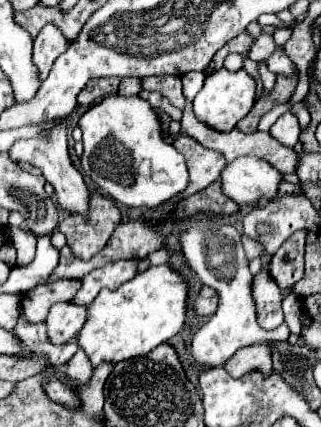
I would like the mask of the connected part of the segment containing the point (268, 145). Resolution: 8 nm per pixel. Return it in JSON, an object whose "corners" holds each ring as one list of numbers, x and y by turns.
{"corners":[[187,102,185,110,183,110,181,130,183,130,187,136,195,138,201,146,221,152,221,154,227,158,227,162,233,162,235,158,241,158,241,156,257,156,257,158,269,162,269,164,271,164,275,170,279,170,281,174,295,174,295,170,297,170,297,152,295,152,293,148,289,148,289,146,283,146,279,140,271,138,269,132,243,134,243,132,237,130,237,128,233,128,231,132,215,132,213,128,207,128,203,122,199,122,199,120,195,118,193,108,191,108,191,102]]}

